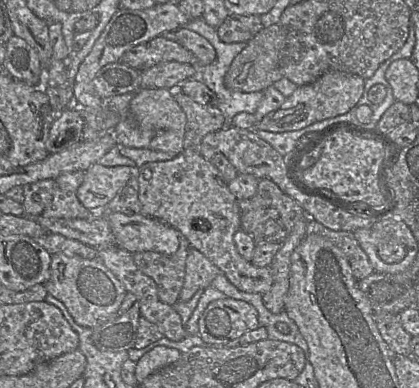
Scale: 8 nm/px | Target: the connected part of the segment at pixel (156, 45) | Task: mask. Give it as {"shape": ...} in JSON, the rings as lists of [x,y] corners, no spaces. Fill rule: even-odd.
{"shape":[[[162,35],[131,48],[120,61],[140,72],[164,62],[196,63],[189,50]]]}

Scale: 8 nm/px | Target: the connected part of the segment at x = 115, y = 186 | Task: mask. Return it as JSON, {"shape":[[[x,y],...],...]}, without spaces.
{"shape":[[[94,163],[84,172],[83,182],[76,192],[77,198],[93,212],[103,211],[131,177],[138,175],[138,169],[129,166],[106,167]]]}

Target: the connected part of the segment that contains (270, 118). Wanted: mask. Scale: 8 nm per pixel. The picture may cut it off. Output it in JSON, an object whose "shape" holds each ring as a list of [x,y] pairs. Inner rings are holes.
{"shape":[[[328,71],[314,82],[298,86],[278,109],[265,115],[253,129],[276,133],[294,131],[345,114],[360,100],[364,86],[365,79],[358,75],[341,71]]]}

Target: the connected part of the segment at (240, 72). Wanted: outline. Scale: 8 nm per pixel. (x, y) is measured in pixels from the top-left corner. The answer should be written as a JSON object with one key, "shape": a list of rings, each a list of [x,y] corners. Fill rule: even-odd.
{"shape":[[[279,23],[261,29],[233,59],[224,77],[225,86],[228,89],[246,93],[264,91],[272,86],[274,82],[283,78],[279,61],[284,46],[285,31]]]}

